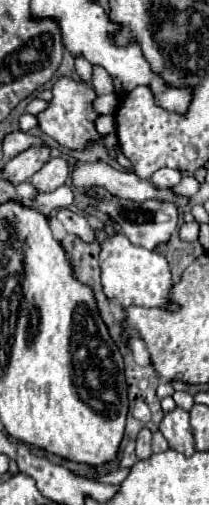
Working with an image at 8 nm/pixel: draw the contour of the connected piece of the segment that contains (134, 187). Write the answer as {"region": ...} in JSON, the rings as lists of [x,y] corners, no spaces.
{"region":[[[77,163],[73,169],[73,185],[77,187],[105,187],[111,195],[131,201],[167,201],[177,207],[189,203],[189,197],[175,193],[173,189],[159,189],[151,181],[137,177],[131,171],[117,171],[107,163]]]}

